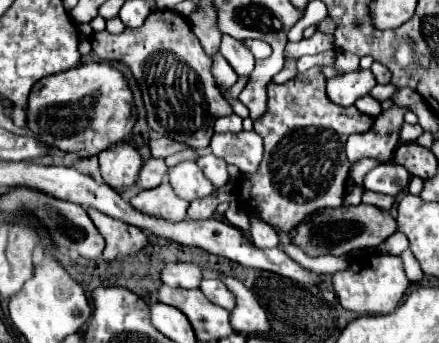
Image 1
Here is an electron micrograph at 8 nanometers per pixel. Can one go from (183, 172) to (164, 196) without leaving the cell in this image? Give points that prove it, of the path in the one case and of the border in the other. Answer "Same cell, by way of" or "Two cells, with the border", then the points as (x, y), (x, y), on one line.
Two cells, with the border (166, 179), (172, 186), (174, 193), (189, 202)

